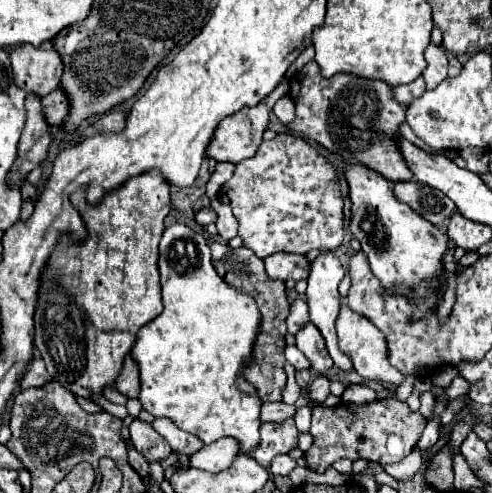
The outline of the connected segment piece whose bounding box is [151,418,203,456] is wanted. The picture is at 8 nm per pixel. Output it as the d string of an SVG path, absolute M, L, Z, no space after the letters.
M155 418L155 420L151 422L151 426L153 426L153 428L171 444L171 448L173 448L175 452L179 452L179 454L189 456L189 454L197 452L197 450L203 446L203 442L201 442L197 436L185 434L183 430L179 430L177 426L173 426L173 422L169 422L167 418Z

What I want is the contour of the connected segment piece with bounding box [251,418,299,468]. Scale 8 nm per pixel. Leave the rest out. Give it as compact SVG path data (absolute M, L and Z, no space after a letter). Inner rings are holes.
M289 418L283 424L261 424L259 432L261 432L261 440L251 456L265 468L269 466L273 456L287 454L291 448L297 446L299 432L295 428L293 418Z

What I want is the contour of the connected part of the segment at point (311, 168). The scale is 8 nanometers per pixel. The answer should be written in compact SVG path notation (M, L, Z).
M277 134L273 140L263 142L253 158L237 164L233 178L221 186L219 200L233 208L243 246L251 248L259 258L267 258L275 252L307 254L313 248L327 252L343 242L343 198L335 166L301 136Z

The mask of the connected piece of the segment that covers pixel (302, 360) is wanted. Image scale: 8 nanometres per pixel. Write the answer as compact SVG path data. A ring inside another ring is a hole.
M287 346L285 348L285 358L287 362L291 362L295 366L295 370L303 370L303 368L309 368L309 360L305 358L305 354L297 348L297 346Z

